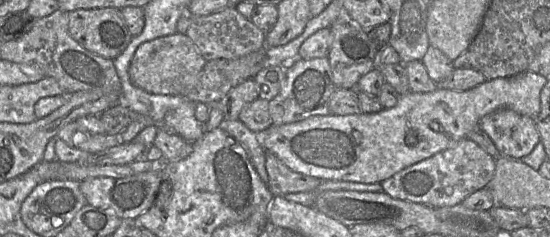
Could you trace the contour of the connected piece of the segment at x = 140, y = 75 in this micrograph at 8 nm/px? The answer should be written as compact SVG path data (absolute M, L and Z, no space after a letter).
M177 32L141 44L130 64L129 75L135 86L149 93L185 97L198 85L206 62L193 41L186 34Z

